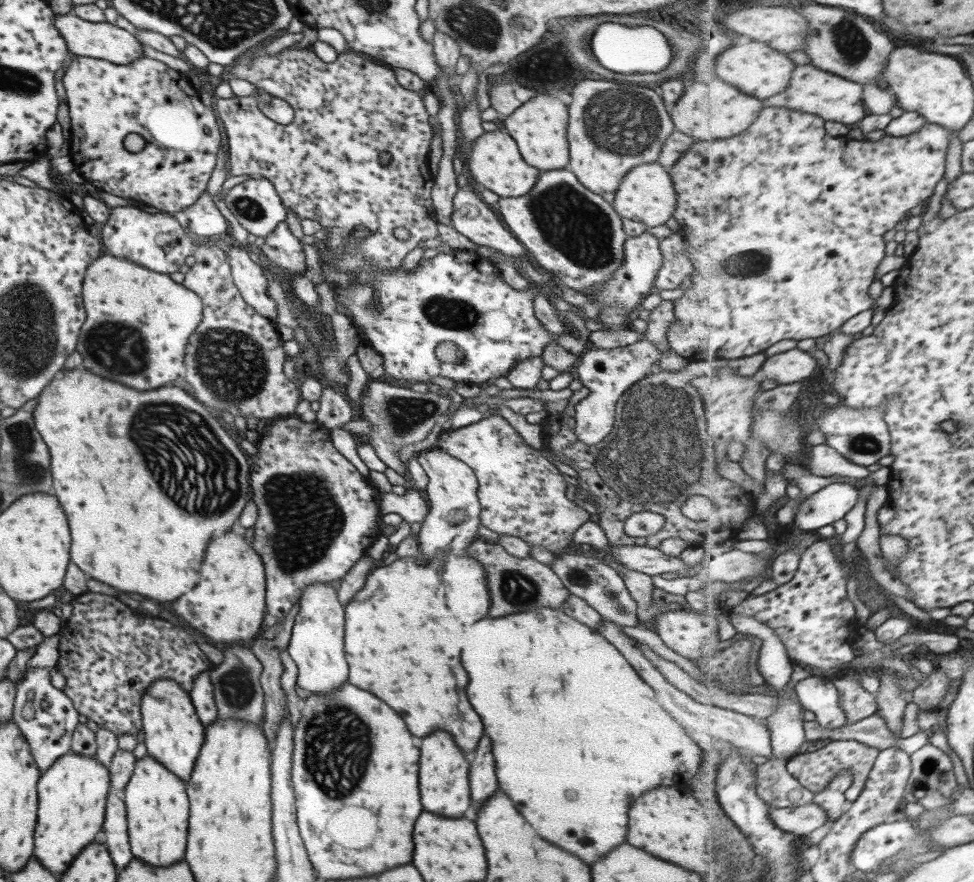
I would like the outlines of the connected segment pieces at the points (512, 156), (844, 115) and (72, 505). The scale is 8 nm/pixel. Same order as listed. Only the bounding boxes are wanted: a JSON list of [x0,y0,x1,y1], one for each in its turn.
[[465,130,540,198],[765,63,867,124],[33,370,249,602]]

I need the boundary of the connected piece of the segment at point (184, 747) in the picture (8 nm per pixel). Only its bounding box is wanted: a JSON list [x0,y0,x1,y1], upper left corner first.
[139,678,204,784]

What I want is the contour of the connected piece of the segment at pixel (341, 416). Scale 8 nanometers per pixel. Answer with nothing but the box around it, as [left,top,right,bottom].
[315,387,353,430]

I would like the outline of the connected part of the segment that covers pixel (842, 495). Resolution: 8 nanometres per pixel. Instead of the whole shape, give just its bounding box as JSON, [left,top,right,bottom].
[795,483,861,532]

